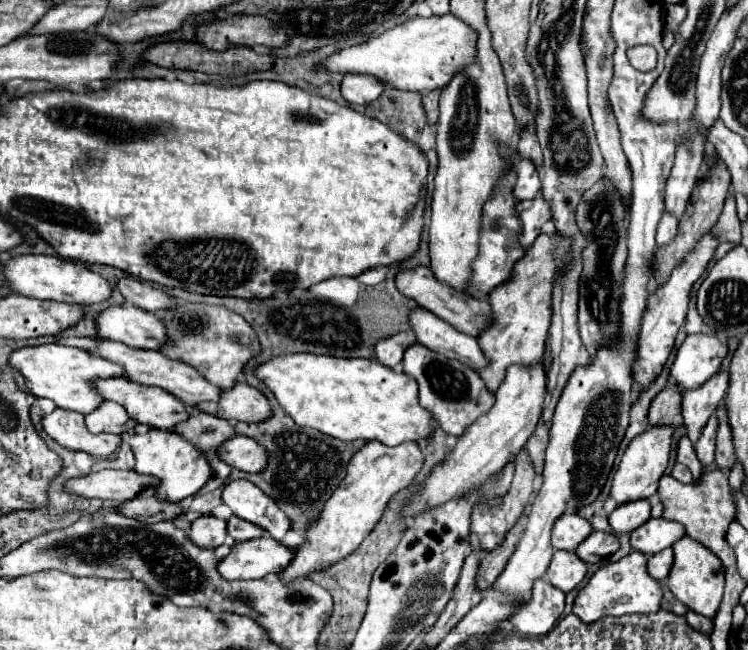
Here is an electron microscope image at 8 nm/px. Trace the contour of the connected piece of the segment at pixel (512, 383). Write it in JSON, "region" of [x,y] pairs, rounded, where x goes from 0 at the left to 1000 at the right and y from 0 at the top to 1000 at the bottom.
{"region":[[[715,558],[707,565],[683,562],[678,568],[675,586],[664,598],[664,617],[656,632],[640,642],[640,648],[635,648],[630,657],[624,657],[624,663],[611,675],[608,691],[598,697],[598,706],[587,712],[571,734],[566,755],[539,780],[539,792],[555,795],[574,780],[584,780],[587,774],[595,774],[608,762],[630,755],[630,749],[640,749],[640,743],[646,743],[651,731],[672,722],[672,715],[678,712],[678,700],[691,700],[718,660],[731,605],[734,586],[726,558]]]}

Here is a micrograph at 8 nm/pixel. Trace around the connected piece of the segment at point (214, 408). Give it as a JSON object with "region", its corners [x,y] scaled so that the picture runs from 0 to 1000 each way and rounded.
{"region":[[[317,589],[309,602],[298,602],[293,617],[269,620],[266,629],[303,648],[330,651],[349,651],[365,638],[357,611],[330,589]]]}

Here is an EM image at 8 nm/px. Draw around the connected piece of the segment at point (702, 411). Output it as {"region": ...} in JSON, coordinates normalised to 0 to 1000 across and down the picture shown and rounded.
{"region":[[[961,571],[961,577],[956,577],[956,583],[948,583],[945,589],[940,589],[940,595],[929,595],[929,598],[918,598],[913,605],[913,645],[916,645],[916,660],[918,660],[918,672],[924,678],[932,678],[937,669],[937,660],[943,657],[945,645],[951,642],[953,632],[959,632],[961,620],[969,611],[975,592],[975,571]]]}

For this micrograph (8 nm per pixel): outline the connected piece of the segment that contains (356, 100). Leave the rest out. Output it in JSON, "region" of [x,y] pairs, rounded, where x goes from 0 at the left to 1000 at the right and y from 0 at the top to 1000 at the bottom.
{"region":[[[467,112],[459,118],[456,128],[456,146],[472,158],[472,162],[491,162],[501,155],[515,137],[515,128],[507,122],[499,122],[496,115],[475,115]]]}

